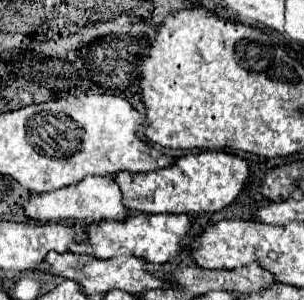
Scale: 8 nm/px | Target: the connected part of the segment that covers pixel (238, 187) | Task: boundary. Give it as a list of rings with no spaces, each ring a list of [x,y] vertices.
[[[203,151],[203,153],[191,153],[185,157],[179,157],[171,167],[155,169],[149,173],[119,173],[115,175],[115,181],[119,183],[123,191],[125,205],[135,211],[145,213],[187,213],[187,215],[199,215],[199,213],[215,213],[231,205],[239,193],[245,189],[245,179],[249,177],[249,163],[239,157],[225,151]]]

